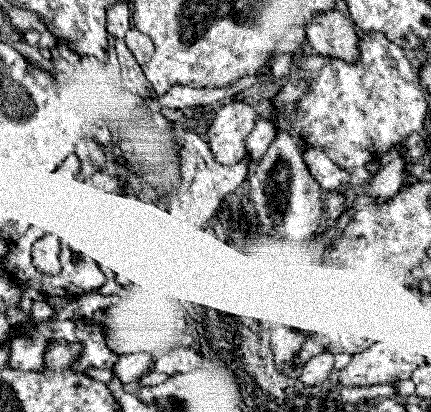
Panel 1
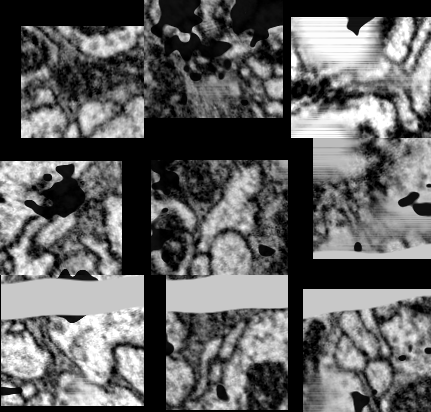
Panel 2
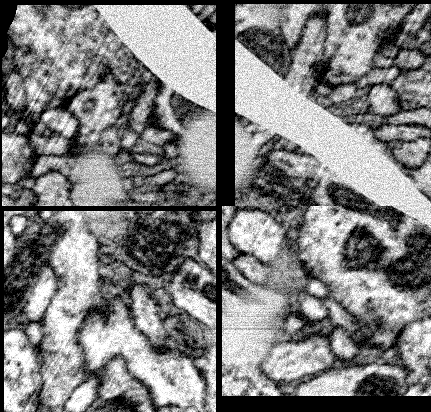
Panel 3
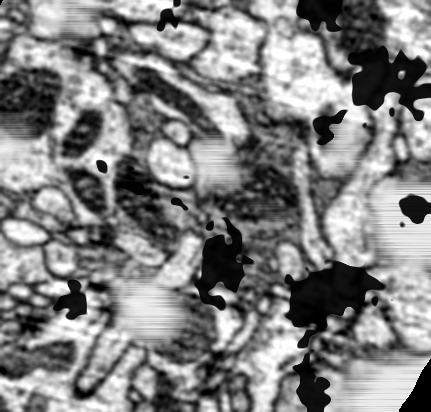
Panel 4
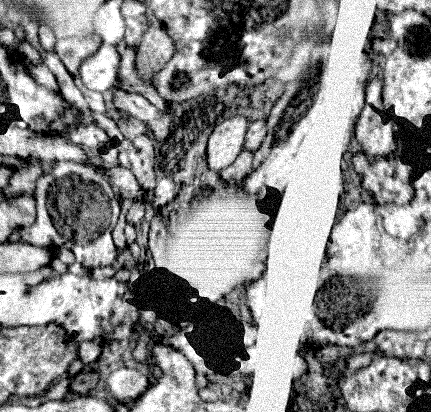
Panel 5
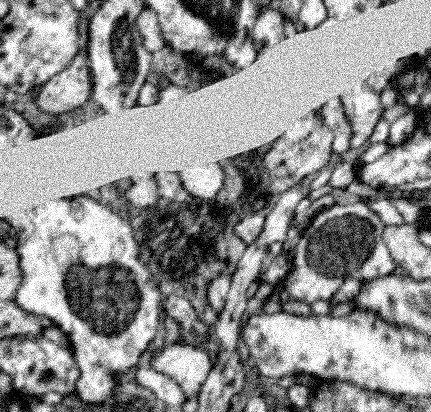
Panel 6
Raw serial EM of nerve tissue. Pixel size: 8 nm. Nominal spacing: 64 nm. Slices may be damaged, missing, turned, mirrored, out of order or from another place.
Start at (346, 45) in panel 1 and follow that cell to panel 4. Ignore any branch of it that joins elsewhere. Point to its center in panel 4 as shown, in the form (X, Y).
(180, 40)

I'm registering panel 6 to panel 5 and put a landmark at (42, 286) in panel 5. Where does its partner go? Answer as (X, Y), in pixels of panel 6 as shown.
(374, 337)

